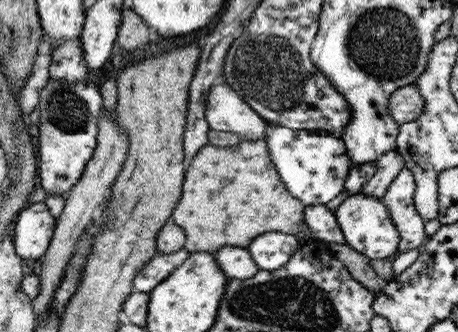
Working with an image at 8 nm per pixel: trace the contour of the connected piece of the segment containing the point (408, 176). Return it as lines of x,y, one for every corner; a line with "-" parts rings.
404,167
382,197
382,202
388,209
390,218
400,235
396,255
417,249
428,239
424,230
425,223
417,213
414,204
415,190
414,175

